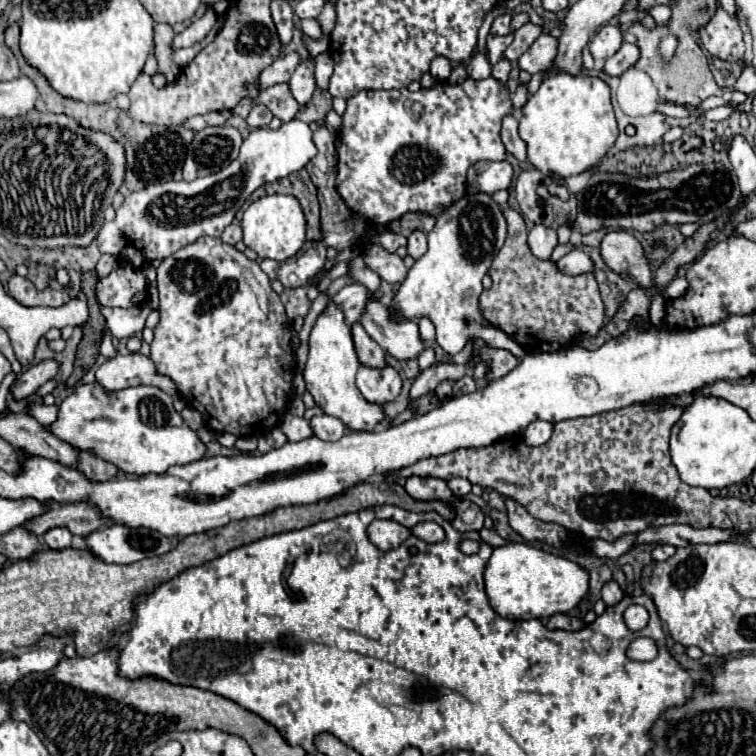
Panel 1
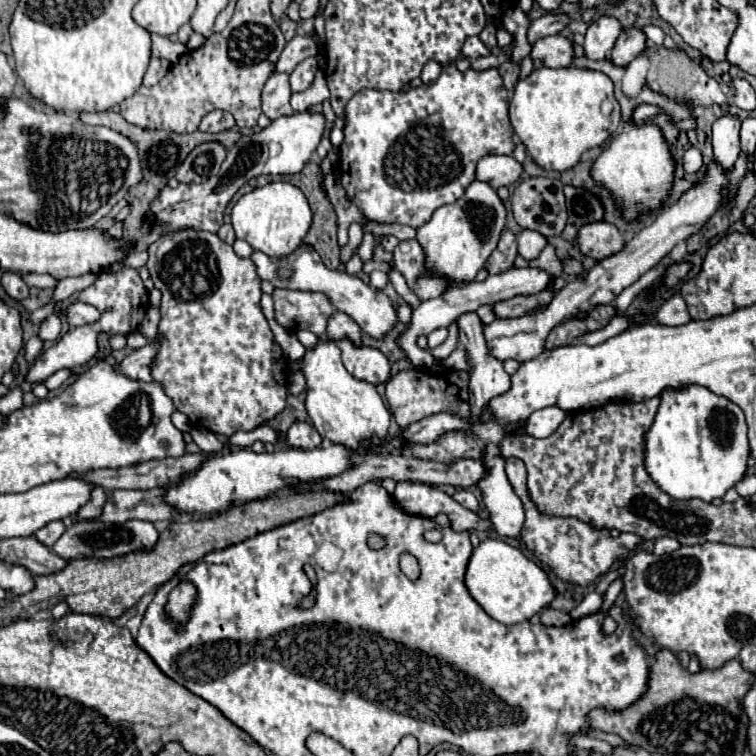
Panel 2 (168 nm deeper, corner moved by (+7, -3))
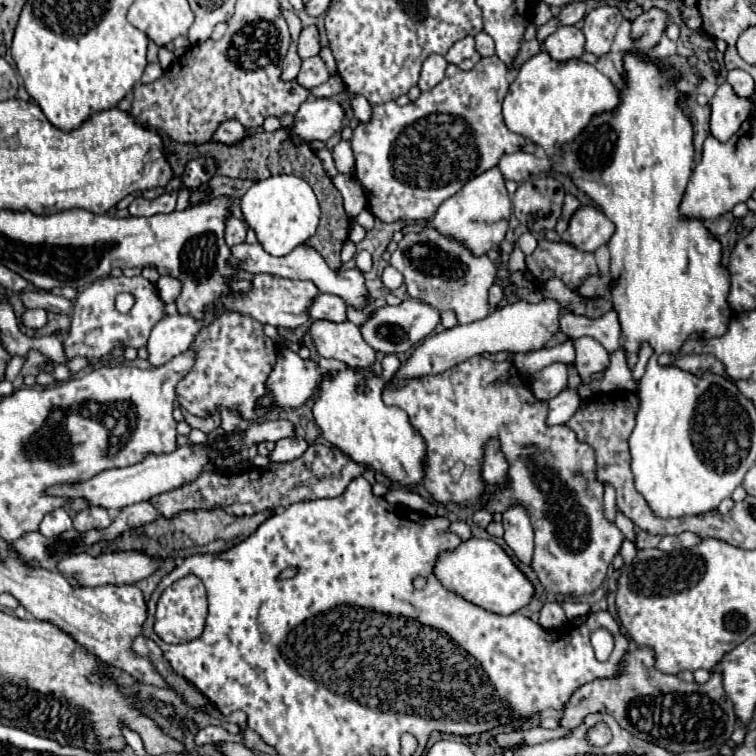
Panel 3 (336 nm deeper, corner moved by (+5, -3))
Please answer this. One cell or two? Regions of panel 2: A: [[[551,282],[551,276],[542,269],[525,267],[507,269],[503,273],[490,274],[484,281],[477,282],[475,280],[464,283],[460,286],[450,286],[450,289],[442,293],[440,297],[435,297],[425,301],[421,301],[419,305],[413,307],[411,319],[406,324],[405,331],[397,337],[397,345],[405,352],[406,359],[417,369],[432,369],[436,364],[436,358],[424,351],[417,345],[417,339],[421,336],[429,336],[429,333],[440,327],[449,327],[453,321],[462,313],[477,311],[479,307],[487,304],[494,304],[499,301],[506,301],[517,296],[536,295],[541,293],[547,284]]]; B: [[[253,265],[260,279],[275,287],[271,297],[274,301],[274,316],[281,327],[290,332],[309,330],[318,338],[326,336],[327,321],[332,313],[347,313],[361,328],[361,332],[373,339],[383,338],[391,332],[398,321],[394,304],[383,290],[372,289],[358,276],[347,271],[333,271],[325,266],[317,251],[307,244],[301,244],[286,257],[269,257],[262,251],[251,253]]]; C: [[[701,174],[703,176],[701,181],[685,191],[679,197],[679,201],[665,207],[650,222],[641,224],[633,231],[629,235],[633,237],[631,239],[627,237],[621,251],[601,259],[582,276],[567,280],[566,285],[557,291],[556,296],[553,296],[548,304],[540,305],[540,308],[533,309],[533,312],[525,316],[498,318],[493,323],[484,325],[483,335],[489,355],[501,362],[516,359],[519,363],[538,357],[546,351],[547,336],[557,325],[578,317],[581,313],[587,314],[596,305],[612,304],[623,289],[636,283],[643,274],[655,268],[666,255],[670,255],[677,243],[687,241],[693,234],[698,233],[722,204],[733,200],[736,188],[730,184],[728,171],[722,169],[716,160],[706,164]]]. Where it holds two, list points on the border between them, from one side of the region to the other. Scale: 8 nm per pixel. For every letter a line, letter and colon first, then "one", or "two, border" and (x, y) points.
A: one
B: two, border (275, 288), (322, 292), (335, 309)
C: one

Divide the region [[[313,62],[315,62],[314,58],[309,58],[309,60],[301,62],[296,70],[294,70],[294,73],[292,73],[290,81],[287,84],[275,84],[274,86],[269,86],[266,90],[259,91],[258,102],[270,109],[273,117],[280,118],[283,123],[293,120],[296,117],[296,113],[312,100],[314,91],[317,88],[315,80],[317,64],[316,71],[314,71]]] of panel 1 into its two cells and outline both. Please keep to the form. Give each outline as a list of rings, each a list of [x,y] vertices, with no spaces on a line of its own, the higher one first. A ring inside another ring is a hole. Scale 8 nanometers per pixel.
[[[309,58],[309,60],[301,62],[296,70],[294,70],[294,73],[292,73],[290,81],[287,82],[294,100],[302,108],[312,100],[314,91],[317,88],[315,80],[317,64],[316,71],[314,71],[313,62],[315,62],[314,58]]]
[[[275,84],[266,90],[259,91],[258,102],[264,104],[273,117],[280,118],[282,122],[290,122],[296,117],[296,113],[302,110],[298,102],[294,100],[287,84]]]

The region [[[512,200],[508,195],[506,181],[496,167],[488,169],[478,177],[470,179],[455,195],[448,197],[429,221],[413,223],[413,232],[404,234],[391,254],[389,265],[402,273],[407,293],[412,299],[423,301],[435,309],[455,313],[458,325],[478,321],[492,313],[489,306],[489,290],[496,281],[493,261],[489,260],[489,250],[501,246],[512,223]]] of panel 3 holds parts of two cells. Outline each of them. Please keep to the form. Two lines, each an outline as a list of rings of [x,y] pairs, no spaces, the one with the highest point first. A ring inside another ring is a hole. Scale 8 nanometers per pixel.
[[[496,166],[467,181],[455,195],[441,203],[429,221],[413,223],[413,232],[435,229],[443,237],[464,245],[475,257],[482,257],[489,250],[501,246],[508,228],[512,225],[509,223],[509,217],[512,221],[512,200],[507,192],[506,181]]]
[[[427,228],[419,233],[407,232],[407,234],[404,234],[403,239],[397,243],[395,252],[391,254],[389,265],[402,273],[407,293],[412,299],[432,305],[439,312],[455,313],[458,325],[466,325],[481,320],[492,313],[493,309],[489,306],[488,295],[490,288],[496,281],[496,270],[493,261],[489,260],[487,254],[482,257],[475,257],[473,253],[464,248],[464,245],[443,237],[435,229]]]

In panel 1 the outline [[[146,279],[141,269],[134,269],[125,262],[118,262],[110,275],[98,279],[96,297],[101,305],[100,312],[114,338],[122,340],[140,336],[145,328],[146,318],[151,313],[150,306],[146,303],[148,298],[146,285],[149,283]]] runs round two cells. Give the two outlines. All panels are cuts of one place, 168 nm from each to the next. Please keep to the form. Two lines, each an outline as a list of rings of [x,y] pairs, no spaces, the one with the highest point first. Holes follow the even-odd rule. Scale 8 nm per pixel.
[[[118,262],[112,273],[99,278],[96,297],[100,305],[129,308],[147,302],[147,284],[141,269],[134,269],[125,262]]]
[[[147,303],[129,306],[129,308],[101,305],[100,312],[104,316],[105,325],[112,336],[122,340],[140,336],[151,309]]]

